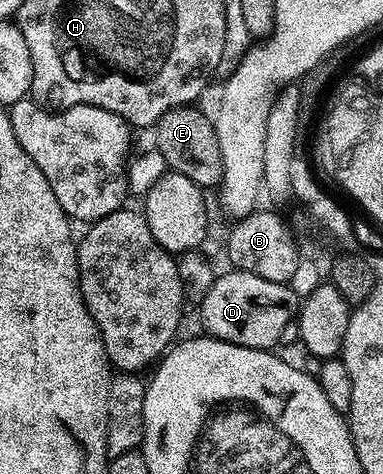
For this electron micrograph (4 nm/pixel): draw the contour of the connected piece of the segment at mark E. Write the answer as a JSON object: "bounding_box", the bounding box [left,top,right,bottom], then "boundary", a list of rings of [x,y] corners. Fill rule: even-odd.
{"bounding_box":[154,107,224,187],"boundary":[[[196,107],[171,109],[158,119],[154,126],[156,132],[155,148],[162,155],[165,166],[178,175],[186,175],[195,185],[201,187],[219,186],[224,179],[224,164],[220,140],[211,116],[199,113]]]}

